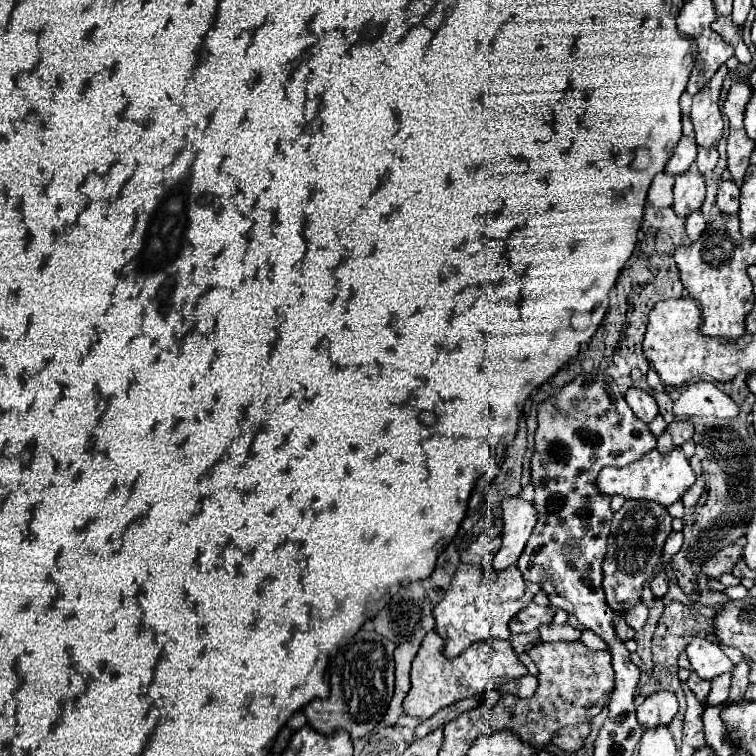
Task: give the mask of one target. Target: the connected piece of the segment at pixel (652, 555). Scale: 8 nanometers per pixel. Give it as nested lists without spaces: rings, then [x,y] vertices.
[[[626,501],[612,519],[612,533],[608,537],[608,555],[604,559],[604,593],[606,603],[612,611],[622,613],[640,603],[642,585],[656,563],[660,561],[660,551],[664,539],[672,531],[672,517],[664,505],[652,501]]]

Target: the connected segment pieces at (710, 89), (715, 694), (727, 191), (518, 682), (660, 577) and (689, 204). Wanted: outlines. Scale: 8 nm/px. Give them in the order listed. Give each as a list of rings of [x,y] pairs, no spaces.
[[[718,69],[714,79],[706,83],[704,89],[700,89],[692,97],[692,107],[690,107],[690,119],[696,131],[696,143],[698,147],[714,147],[718,139],[724,133],[724,123],[722,115],[718,109],[718,97],[722,89],[722,81],[726,77],[728,69]]]
[[[730,673],[720,675],[716,679],[712,679],[712,689],[708,695],[708,705],[720,705],[722,701],[726,701],[728,693],[730,693]]]
[[[732,181],[720,183],[716,205],[724,215],[738,215],[738,193],[740,189]]]
[[[527,674],[524,677],[520,677],[520,679],[512,679],[510,683],[500,685],[500,687],[498,687],[498,691],[500,691],[502,695],[510,693],[510,695],[516,695],[516,697],[530,698],[535,694],[537,686],[537,678]]]
[[[660,571],[652,581],[650,581],[650,589],[656,595],[656,599],[662,599],[668,591],[668,575],[666,571]]]
[[[696,169],[678,175],[674,183],[674,207],[672,207],[674,213],[686,219],[690,213],[700,211],[704,195],[706,195],[704,177]]]

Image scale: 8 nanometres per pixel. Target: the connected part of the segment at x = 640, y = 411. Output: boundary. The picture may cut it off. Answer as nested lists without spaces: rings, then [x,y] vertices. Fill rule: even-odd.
[[[634,387],[628,389],[626,403],[634,411],[634,415],[640,421],[644,421],[644,423],[650,423],[658,415],[658,405],[656,405],[656,401],[646,391],[640,391],[640,389],[634,389]]]

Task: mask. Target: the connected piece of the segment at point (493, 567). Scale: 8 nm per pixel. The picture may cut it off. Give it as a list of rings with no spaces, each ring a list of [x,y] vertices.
[[[510,497],[502,501],[502,547],[494,553],[488,573],[494,575],[514,565],[520,553],[524,551],[524,543],[532,535],[532,527],[536,525],[536,511],[532,503],[522,497]]]

